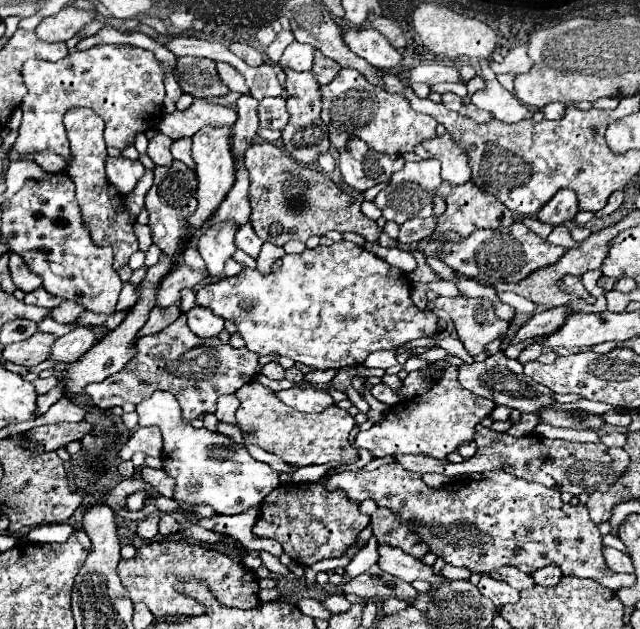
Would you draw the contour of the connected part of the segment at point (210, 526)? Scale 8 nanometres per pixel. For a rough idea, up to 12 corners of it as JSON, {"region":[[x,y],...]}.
{"region":[[259,506],[235,516],[217,514],[197,524],[233,536],[248,551],[265,550],[279,558],[283,548],[251,530]]}

